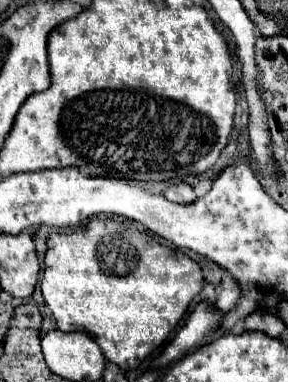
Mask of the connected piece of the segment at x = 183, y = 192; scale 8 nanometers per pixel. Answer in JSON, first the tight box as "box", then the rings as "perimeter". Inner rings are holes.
{"box":[165,183,197,205],"perimeter":[[[173,183],[171,187],[167,187],[165,191],[165,197],[173,203],[181,203],[181,205],[189,205],[197,199],[195,191],[187,185],[187,183]]]}

